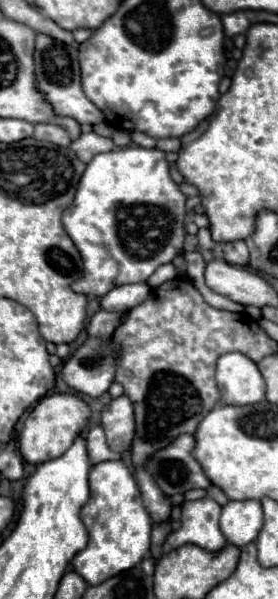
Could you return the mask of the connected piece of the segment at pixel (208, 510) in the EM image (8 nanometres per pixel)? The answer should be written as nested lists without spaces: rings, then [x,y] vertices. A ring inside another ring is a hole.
[[[209,497],[185,501],[181,505],[181,527],[167,537],[163,553],[169,553],[185,543],[199,545],[207,551],[219,551],[225,547],[227,541],[219,529],[219,515],[221,507]]]

